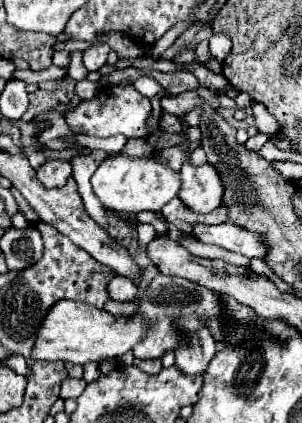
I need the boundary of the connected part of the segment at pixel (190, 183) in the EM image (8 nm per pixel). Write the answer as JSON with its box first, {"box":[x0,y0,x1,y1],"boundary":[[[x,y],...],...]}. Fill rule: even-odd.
{"box":[178,140,222,214],"boundary":[[[182,140],[178,146],[186,148],[186,160],[182,164],[180,170],[180,190],[178,190],[178,198],[186,204],[186,208],[190,208],[196,214],[206,214],[212,212],[214,208],[218,208],[222,204],[222,182],[218,172],[210,166],[192,166],[188,162],[190,156],[190,142]]]}

